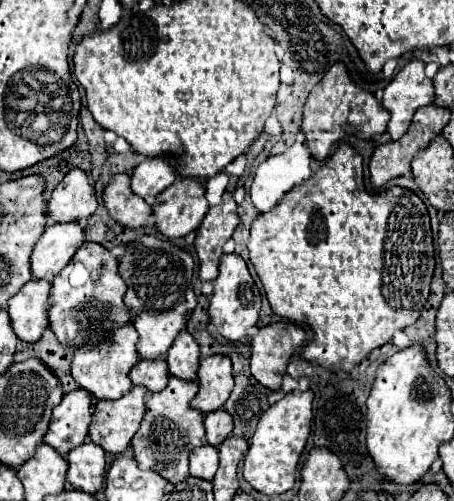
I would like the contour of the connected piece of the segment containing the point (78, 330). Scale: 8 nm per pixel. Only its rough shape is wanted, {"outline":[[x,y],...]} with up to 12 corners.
{"outline":[[83,243],[55,277],[49,327],[63,347],[131,325],[117,259]]}

